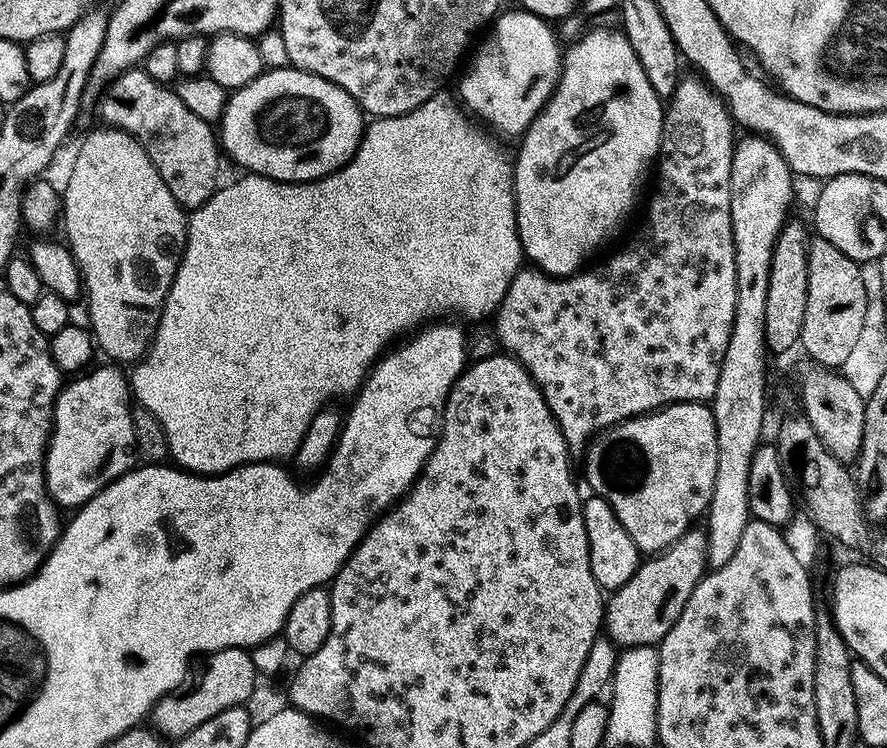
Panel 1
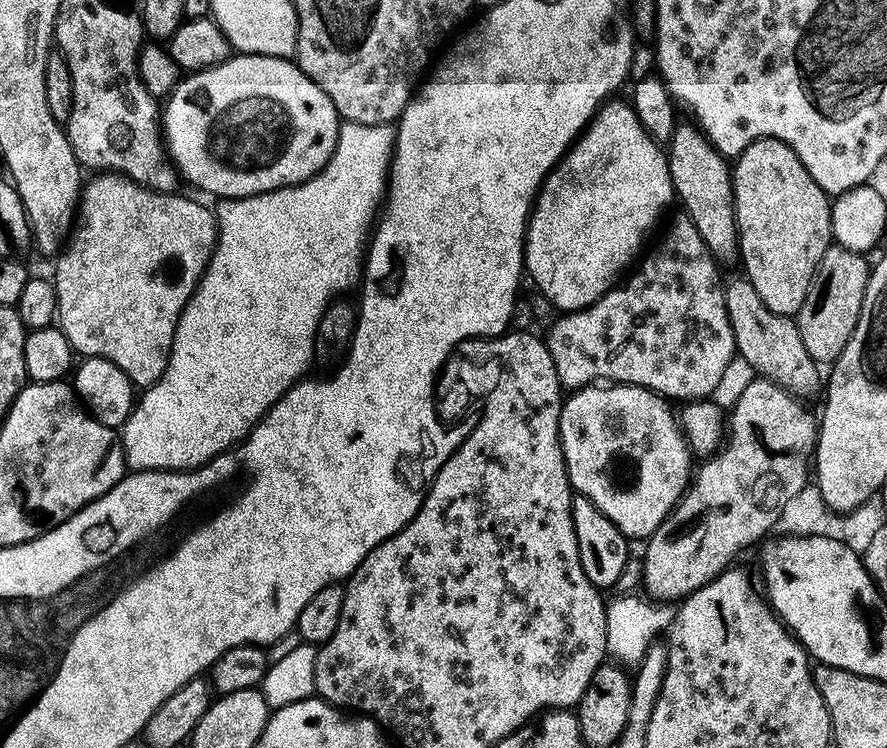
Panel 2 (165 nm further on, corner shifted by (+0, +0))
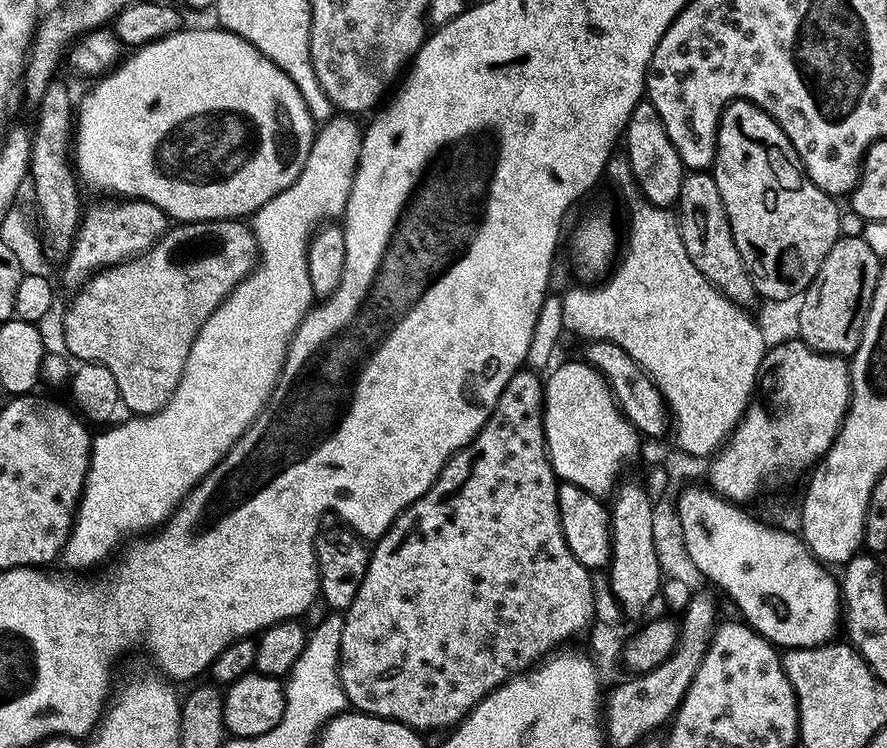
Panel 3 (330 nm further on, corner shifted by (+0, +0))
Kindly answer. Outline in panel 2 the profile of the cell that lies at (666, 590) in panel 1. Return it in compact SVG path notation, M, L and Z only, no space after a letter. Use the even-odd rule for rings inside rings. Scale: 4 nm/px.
M752 378L741 390L732 408L732 416L730 412L726 420L728 445L707 457L697 472L695 469L679 504L647 537L645 544L648 545L642 553L642 588L651 599L657 602L683 601L691 592L697 592L709 580L728 571L735 561L732 559L751 544L759 545L769 535L767 532L773 531L786 502L810 484L810 457L816 450L818 416L804 404L807 403L803 399L791 396L774 381L763 378Z

